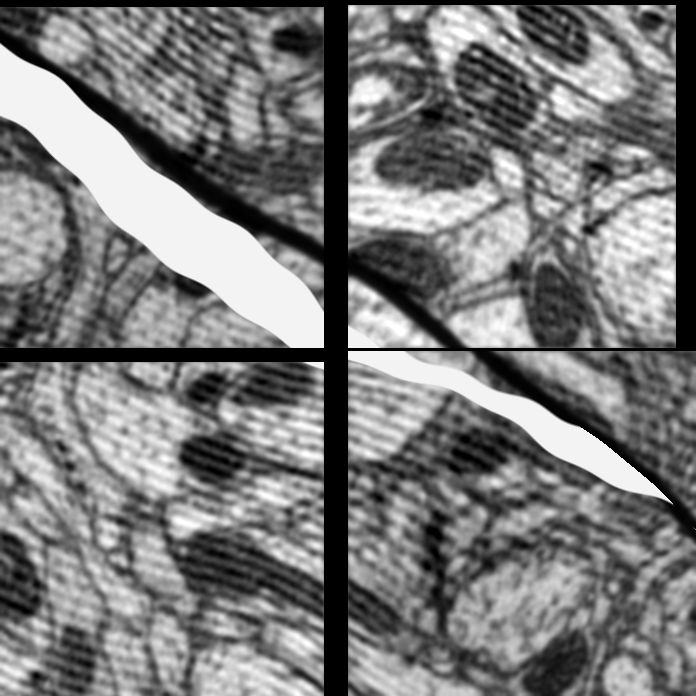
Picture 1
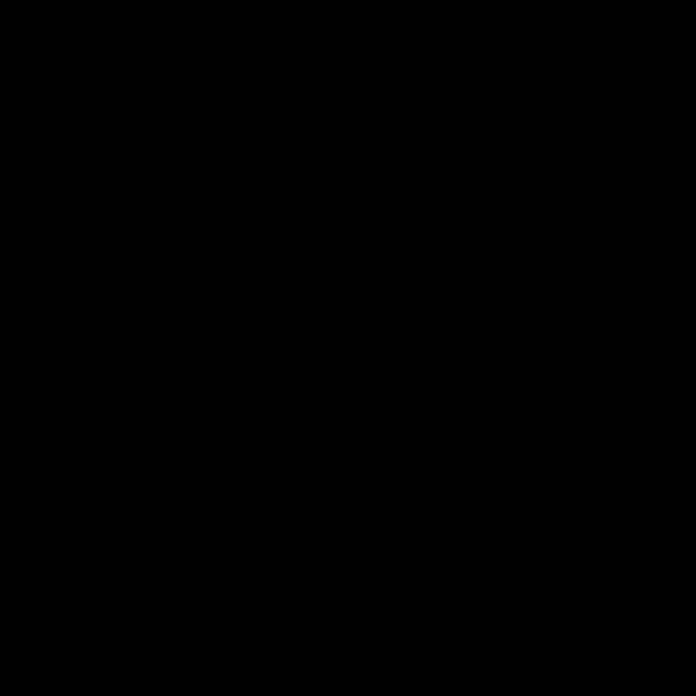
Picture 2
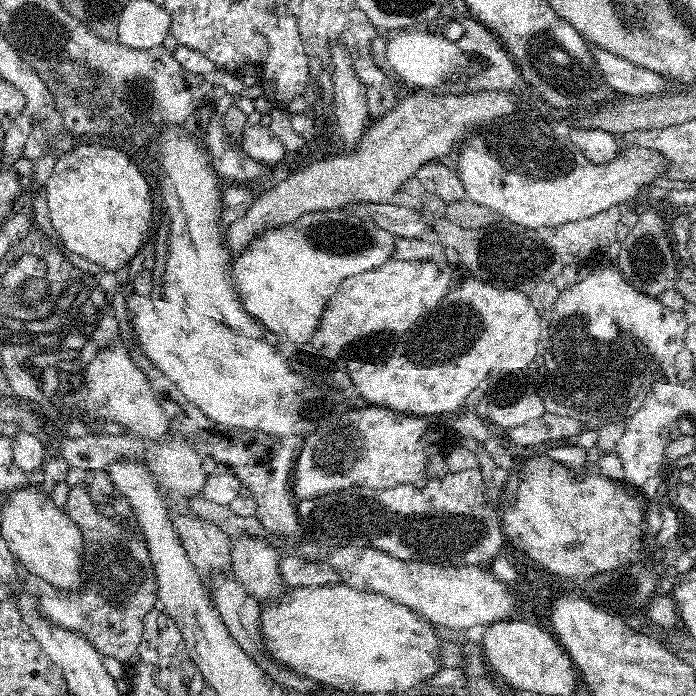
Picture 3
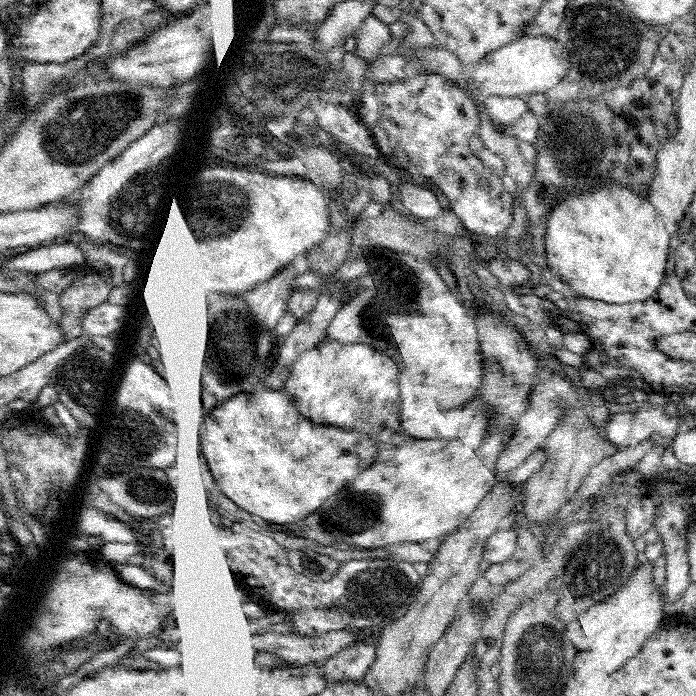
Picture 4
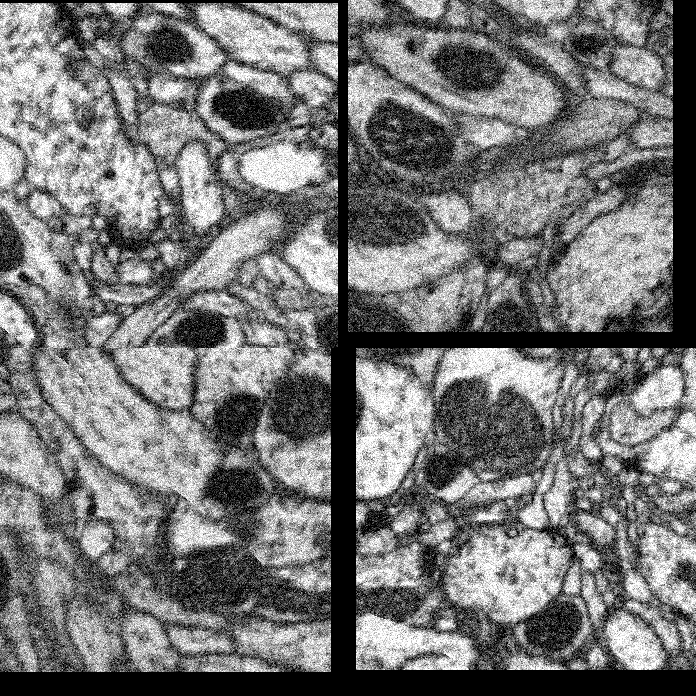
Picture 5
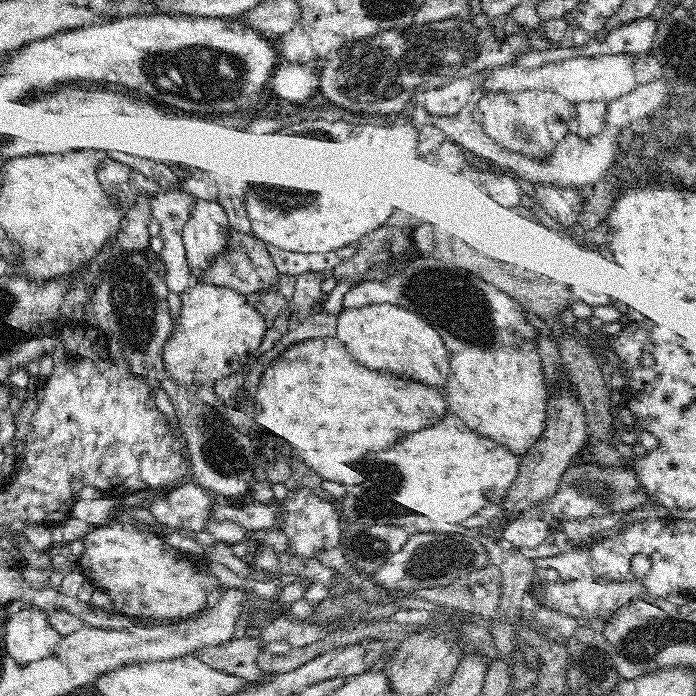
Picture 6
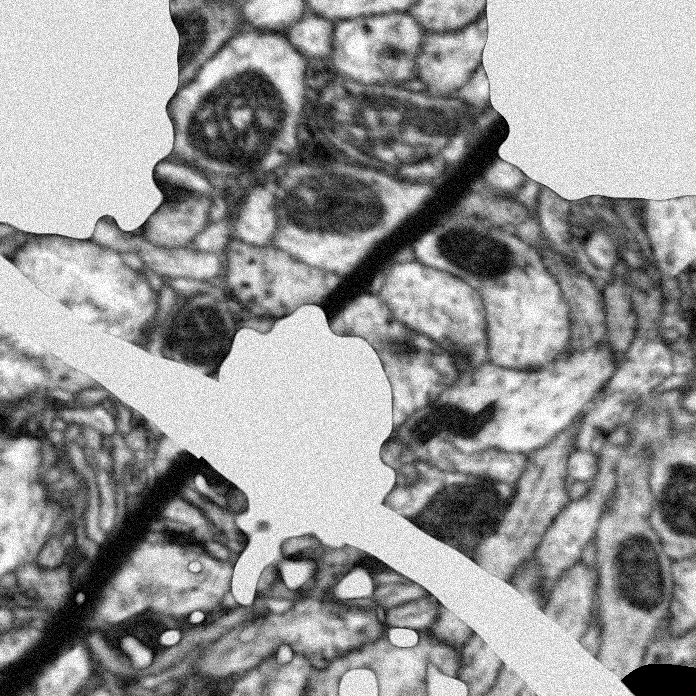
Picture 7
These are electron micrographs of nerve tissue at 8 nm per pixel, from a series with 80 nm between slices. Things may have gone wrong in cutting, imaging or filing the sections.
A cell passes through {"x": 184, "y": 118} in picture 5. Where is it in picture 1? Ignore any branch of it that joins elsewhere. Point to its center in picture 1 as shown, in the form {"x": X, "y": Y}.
{"x": 212, "y": 58}

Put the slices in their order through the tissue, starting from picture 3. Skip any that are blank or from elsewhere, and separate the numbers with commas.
3, 5, 1, 7, 4, 6

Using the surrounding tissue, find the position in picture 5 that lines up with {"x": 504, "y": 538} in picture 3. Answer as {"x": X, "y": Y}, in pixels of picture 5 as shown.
{"x": 451, "y": 600}

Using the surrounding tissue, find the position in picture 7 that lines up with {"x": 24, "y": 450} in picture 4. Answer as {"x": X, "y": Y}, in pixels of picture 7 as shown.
{"x": 117, "y": 464}

